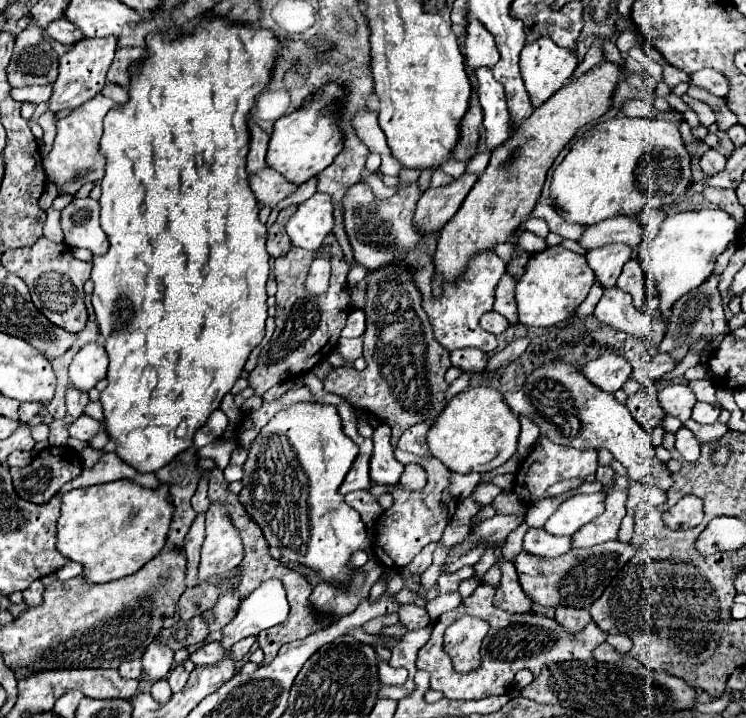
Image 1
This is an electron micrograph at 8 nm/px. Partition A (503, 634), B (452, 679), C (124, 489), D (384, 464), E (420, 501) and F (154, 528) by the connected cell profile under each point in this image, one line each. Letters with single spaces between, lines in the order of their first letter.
A B
C F
D
E

